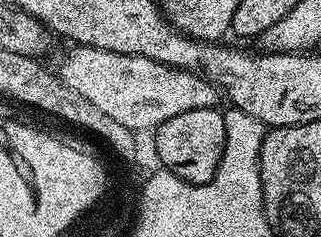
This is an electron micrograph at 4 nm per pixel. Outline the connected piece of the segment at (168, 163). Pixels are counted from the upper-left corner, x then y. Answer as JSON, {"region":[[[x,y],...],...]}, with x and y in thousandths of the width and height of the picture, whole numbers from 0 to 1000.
{"region":[[[673,451],[567,468],[567,485],[542,485],[542,502],[505,515],[480,549],[480,578],[495,692],[542,743],[564,747],[570,764],[626,781],[667,755],[692,688],[704,620],[704,519],[695,473]]]}

